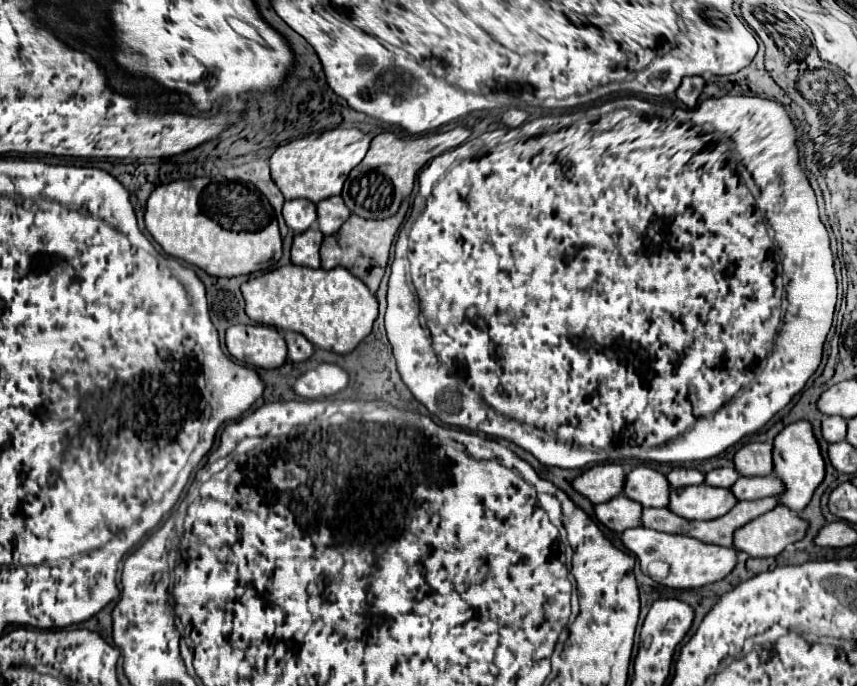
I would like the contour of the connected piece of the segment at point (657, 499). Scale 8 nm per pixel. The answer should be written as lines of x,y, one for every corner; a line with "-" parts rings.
645,465
635,467
627,473
623,483
625,497
641,503
643,507
667,507
669,505
669,485
667,479

